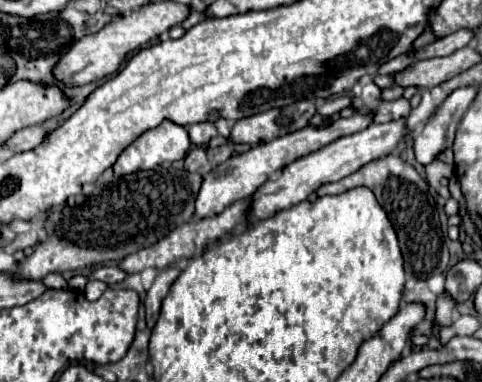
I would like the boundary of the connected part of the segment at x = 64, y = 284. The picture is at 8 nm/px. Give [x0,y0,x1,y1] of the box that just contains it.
[42,273,68,289]

